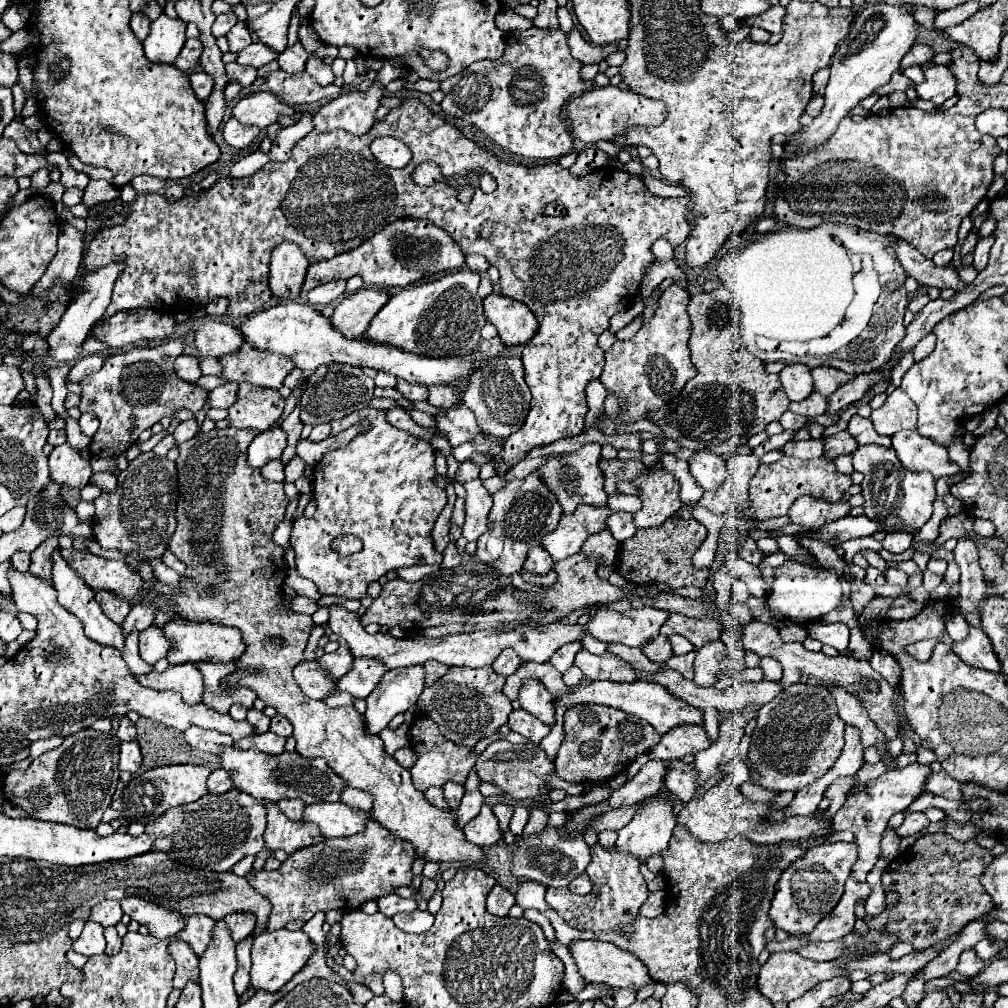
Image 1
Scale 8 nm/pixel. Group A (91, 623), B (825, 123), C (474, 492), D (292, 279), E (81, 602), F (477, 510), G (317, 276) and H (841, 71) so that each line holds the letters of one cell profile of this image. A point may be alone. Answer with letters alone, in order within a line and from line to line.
A E
B H
C F
D
G

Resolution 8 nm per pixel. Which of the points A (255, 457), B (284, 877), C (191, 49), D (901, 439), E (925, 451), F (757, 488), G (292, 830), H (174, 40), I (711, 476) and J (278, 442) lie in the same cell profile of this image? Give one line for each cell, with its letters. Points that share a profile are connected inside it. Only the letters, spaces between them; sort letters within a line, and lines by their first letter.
A J
B
C
D E
F
G
H
I

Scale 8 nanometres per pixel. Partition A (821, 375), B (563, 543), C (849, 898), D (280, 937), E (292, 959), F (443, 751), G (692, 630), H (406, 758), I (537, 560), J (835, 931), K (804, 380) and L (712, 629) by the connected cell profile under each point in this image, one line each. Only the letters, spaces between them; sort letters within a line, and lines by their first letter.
A
B
C J
D E
F
G L
H
I
K

